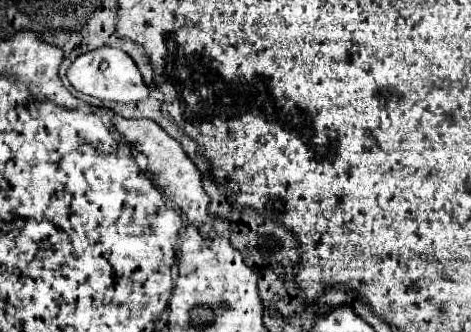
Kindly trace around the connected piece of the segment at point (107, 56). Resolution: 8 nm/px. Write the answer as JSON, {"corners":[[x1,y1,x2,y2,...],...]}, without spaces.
{"corners":[[98,48,86,54,80,54,66,72,70,84,86,94,100,100,112,100,112,102,140,102,148,98,148,86,144,84,134,60,118,50,118,48]]}

